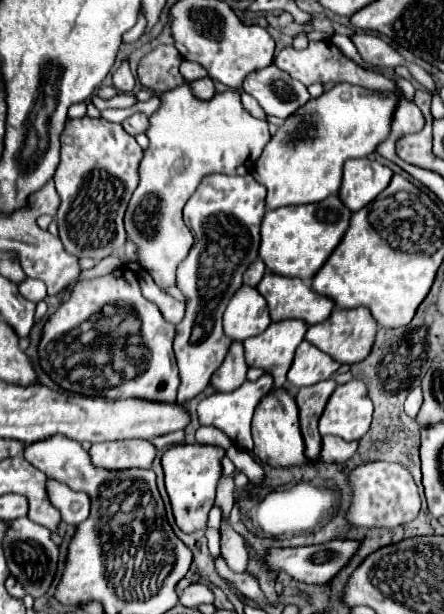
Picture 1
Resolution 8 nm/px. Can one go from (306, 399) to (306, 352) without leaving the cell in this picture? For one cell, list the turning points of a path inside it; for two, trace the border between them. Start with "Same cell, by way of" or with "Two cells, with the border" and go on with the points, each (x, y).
Two cells, with the border (294, 390), (304, 387), (311, 387), (315, 384), (322, 383), (322, 381), (334, 377)

